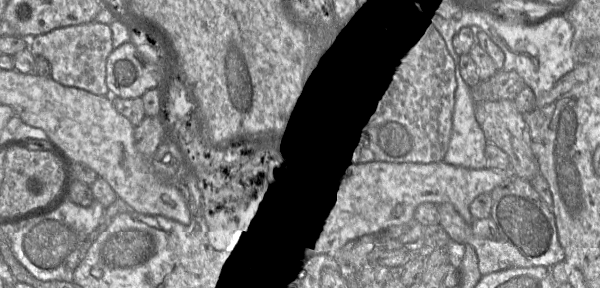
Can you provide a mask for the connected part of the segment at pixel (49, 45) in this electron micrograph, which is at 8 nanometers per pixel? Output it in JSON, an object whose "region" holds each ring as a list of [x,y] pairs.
{"region":[[[95,21],[56,28],[29,39],[34,56],[42,56],[51,64],[51,78],[61,85],[75,87],[99,96],[110,96],[106,84],[106,62],[113,51],[110,25]]]}

